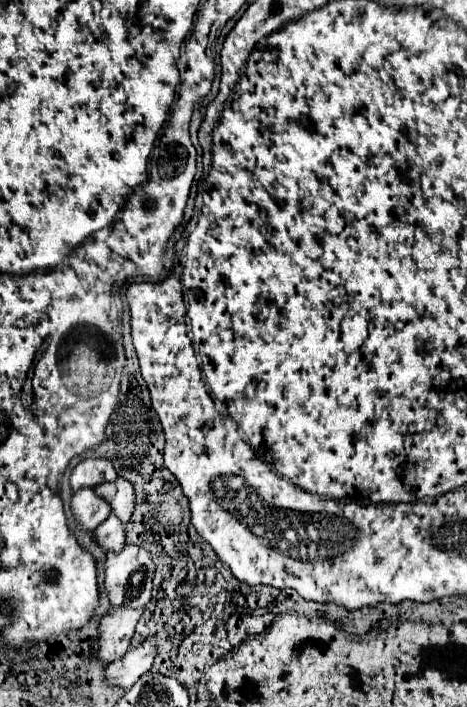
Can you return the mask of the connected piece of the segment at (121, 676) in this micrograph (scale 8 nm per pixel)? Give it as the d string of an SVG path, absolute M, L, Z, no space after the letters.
M155 637L143 639L135 649L127 649L127 655L123 655L123 659L115 659L115 663L107 665L109 683L125 689L131 687L135 679L139 679L143 673L151 669L155 655L157 639Z

